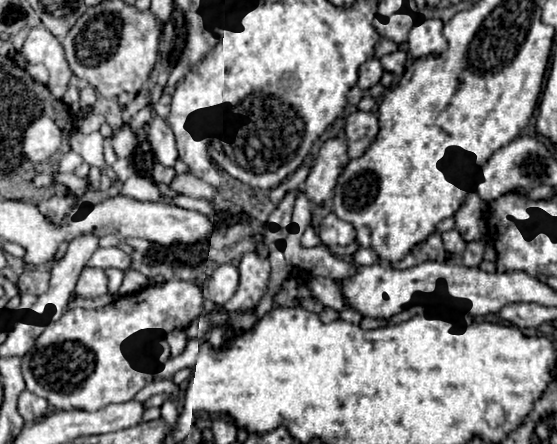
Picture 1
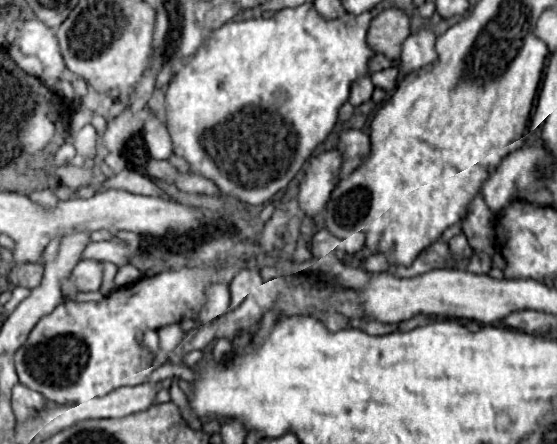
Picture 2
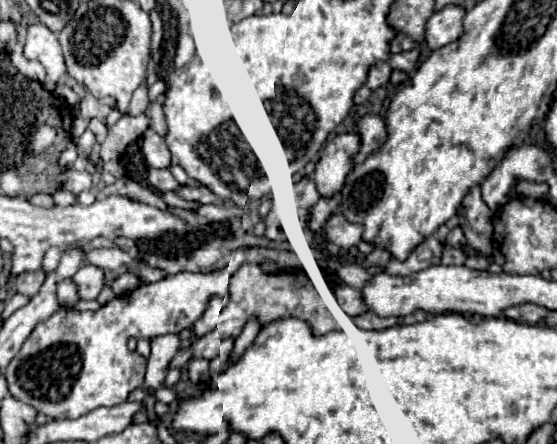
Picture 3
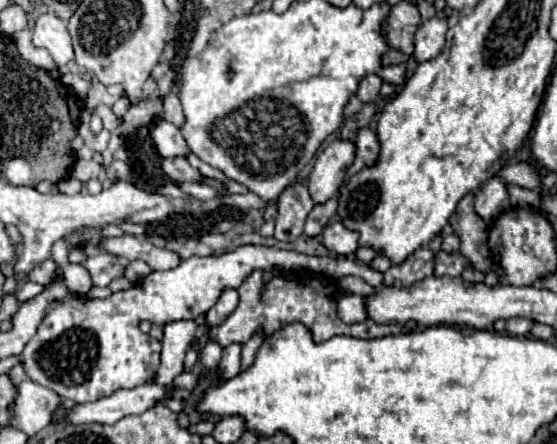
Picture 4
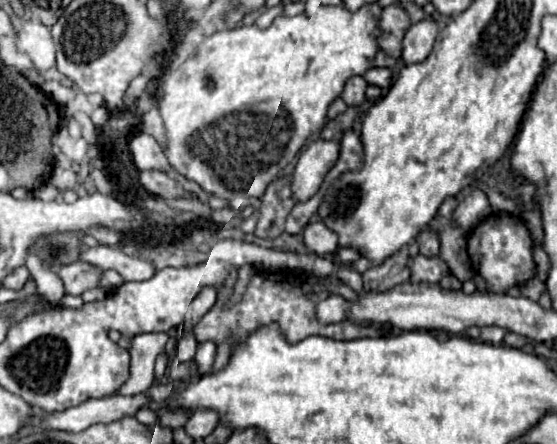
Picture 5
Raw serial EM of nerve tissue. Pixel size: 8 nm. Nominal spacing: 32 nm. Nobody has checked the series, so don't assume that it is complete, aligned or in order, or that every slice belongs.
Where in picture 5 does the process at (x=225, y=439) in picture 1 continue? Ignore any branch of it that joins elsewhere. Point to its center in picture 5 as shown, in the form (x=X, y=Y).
(x=202, y=423)

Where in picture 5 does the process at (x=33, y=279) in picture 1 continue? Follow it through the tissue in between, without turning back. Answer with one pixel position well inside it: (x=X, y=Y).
(x=17, y=280)

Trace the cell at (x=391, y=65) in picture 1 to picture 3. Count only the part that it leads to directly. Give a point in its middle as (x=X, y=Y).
(x=408, y=62)

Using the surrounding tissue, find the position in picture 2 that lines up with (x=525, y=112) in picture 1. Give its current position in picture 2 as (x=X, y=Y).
(x=516, y=128)

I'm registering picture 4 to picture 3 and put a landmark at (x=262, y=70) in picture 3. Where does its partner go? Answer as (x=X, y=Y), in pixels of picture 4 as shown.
(x=251, y=70)

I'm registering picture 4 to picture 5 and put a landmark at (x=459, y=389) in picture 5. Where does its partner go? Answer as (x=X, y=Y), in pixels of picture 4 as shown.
(x=486, y=383)

